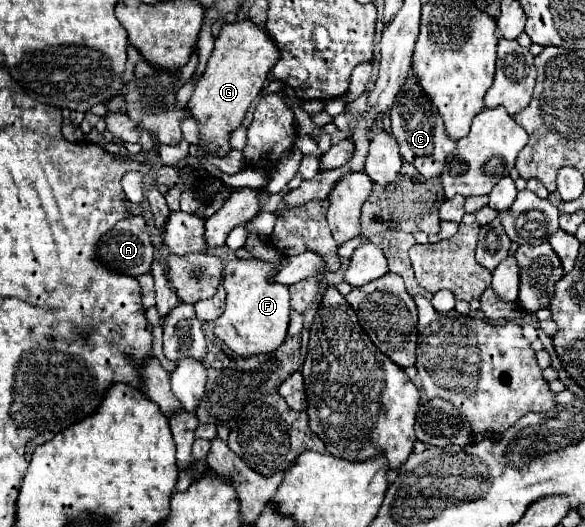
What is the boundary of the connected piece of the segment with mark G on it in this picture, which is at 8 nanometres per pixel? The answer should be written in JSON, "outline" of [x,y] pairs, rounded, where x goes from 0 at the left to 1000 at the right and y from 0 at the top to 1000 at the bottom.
{"outline":[[[424,36],[379,51],[379,63],[366,82],[352,139],[335,157],[318,203],[321,214],[338,230],[342,275],[352,290],[366,298],[386,298],[397,287],[393,256],[414,237],[427,195],[448,173],[455,142],[468,127],[472,112],[475,89],[465,82],[465,74],[458,74],[451,51],[438,51]]]}

